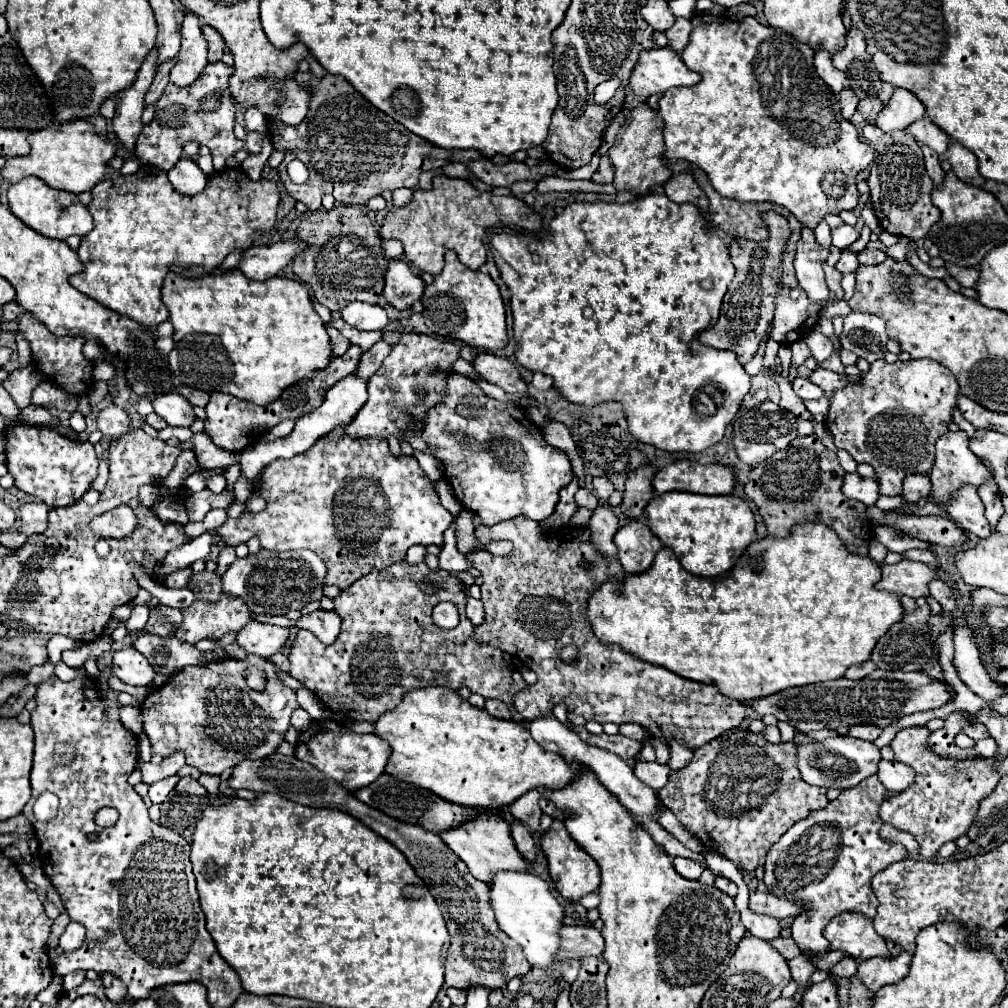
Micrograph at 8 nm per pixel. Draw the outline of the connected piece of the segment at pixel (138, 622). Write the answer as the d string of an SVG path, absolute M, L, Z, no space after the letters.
M152 596L148 604L134 606L132 616L130 616L130 618L128 618L128 622L126 622L126 626L128 626L128 632L130 632L130 634L138 634L138 632L144 628L146 620L148 620L148 612L150 612L150 608L152 608L154 604L158 604L158 598L156 598L156 596Z

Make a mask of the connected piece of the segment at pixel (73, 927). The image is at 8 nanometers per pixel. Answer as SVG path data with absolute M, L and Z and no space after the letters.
M70 922L64 930L64 934L60 936L60 948L64 952L76 950L84 942L84 936L86 936L86 928L80 922Z

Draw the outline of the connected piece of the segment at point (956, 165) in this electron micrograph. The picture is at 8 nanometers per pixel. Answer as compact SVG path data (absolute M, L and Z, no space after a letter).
M950 142L944 156L946 156L946 160L952 164L954 174L956 174L962 182L972 184L972 186L982 186L982 184L984 184L984 178L982 178L980 172L978 172L976 158L974 158L962 144Z

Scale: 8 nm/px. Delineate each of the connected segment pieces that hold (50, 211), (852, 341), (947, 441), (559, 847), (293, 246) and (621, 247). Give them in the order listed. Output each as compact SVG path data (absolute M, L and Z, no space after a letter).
M34 176L24 178L16 184L10 184L8 206L16 218L20 218L26 226L30 226L32 230L36 230L46 238L66 240L72 234L84 236L86 232L92 230L92 216L88 208L78 200L76 194L48 188L42 180L36 180Z
M850 312L844 318L844 330L840 334L842 348L854 352L866 362L876 362L886 354L886 324L874 314Z
M946 432L936 442L936 462L930 470L932 494L936 500L948 500L960 484L974 484L976 488L990 480L986 466L968 448L968 434Z
M564 822L560 824L552 824L550 830L542 836L540 842L546 860L548 860L548 870L550 876L554 880L554 888L560 892L562 898L576 902L582 896L596 892L598 884L600 884L600 868L596 868L596 862L592 860L592 856L588 856L586 852L580 852L580 848L576 848L576 842L568 836L568 830L564 828Z
M290 238L286 242L282 240L272 246L252 246L242 252L238 270L250 280L268 280L272 276L278 276L278 272L304 248L306 244L296 238Z
M648 194L648 196L640 196L634 202L626 202L626 204L600 202L600 200L598 202L572 202L572 204L566 204L564 212L558 214L550 222L548 235L550 237L528 238L528 236L520 236L520 234L500 232L500 234L492 236L492 248L496 250L498 270L512 294L510 300L512 300L512 314L514 314L514 338L518 340L516 360L526 370L552 376L554 388L566 400L570 400L574 404L595 406L610 400L620 402L624 406L624 412L628 418L630 434L644 444L652 444L656 448L662 448L668 452L678 452L678 450L702 452L708 446L720 442L726 426L732 422L732 418L740 410L742 398L750 390L750 376L744 372L744 368L736 360L734 352L702 346L698 339L700 332L710 326L712 318L716 318L720 314L722 298L728 290L728 284L734 278L734 264L728 256L728 248L726 248L724 240L716 234L716 230L708 228L708 222L700 214L700 210L694 204L676 204L666 194Z

